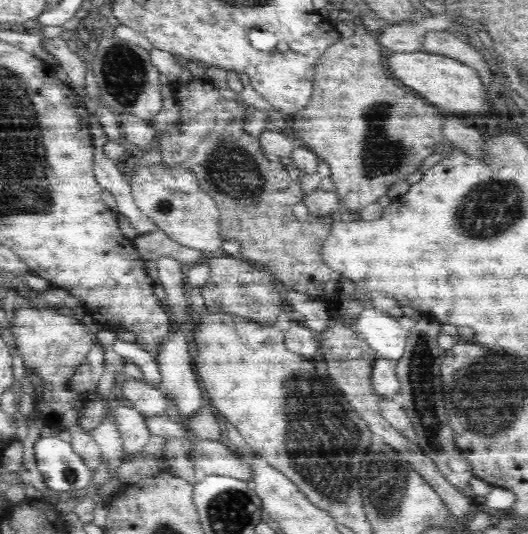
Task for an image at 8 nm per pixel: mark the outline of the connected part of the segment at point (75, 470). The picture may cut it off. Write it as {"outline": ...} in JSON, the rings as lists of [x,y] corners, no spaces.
{"outline":[[[40,437],[34,443],[37,468],[51,493],[62,496],[92,488],[93,473],[68,441]]]}

